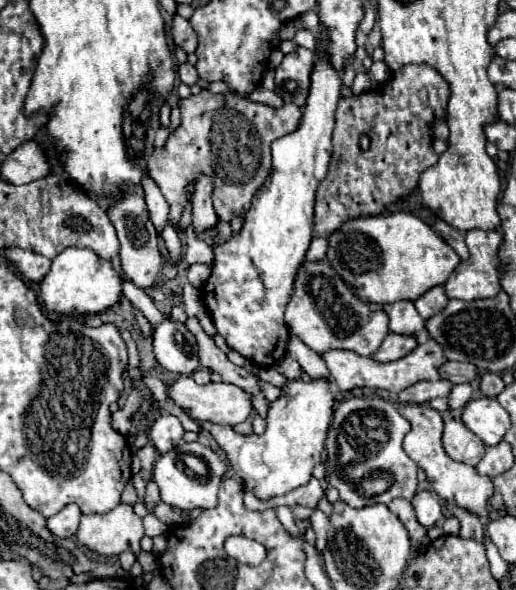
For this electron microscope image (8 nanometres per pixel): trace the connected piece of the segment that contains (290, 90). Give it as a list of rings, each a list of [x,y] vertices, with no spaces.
[[[298,48],[292,54],[286,54],[284,62],[276,68],[276,94],[286,104],[304,106],[310,94],[310,74],[316,62],[316,54],[308,48]]]

